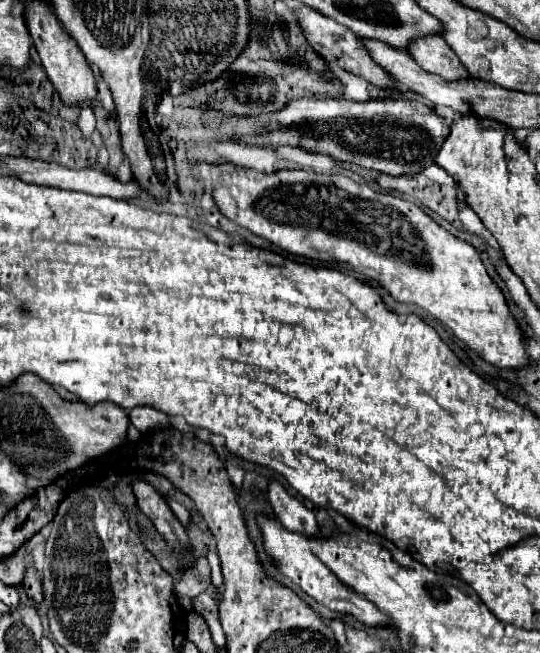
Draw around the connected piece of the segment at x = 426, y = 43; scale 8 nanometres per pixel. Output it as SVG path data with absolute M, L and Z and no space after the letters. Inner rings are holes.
M438 34L416 38L414 42L410 42L408 52L416 60L416 64L420 64L422 70L430 74L442 76L446 80L460 80L468 76L452 48Z

